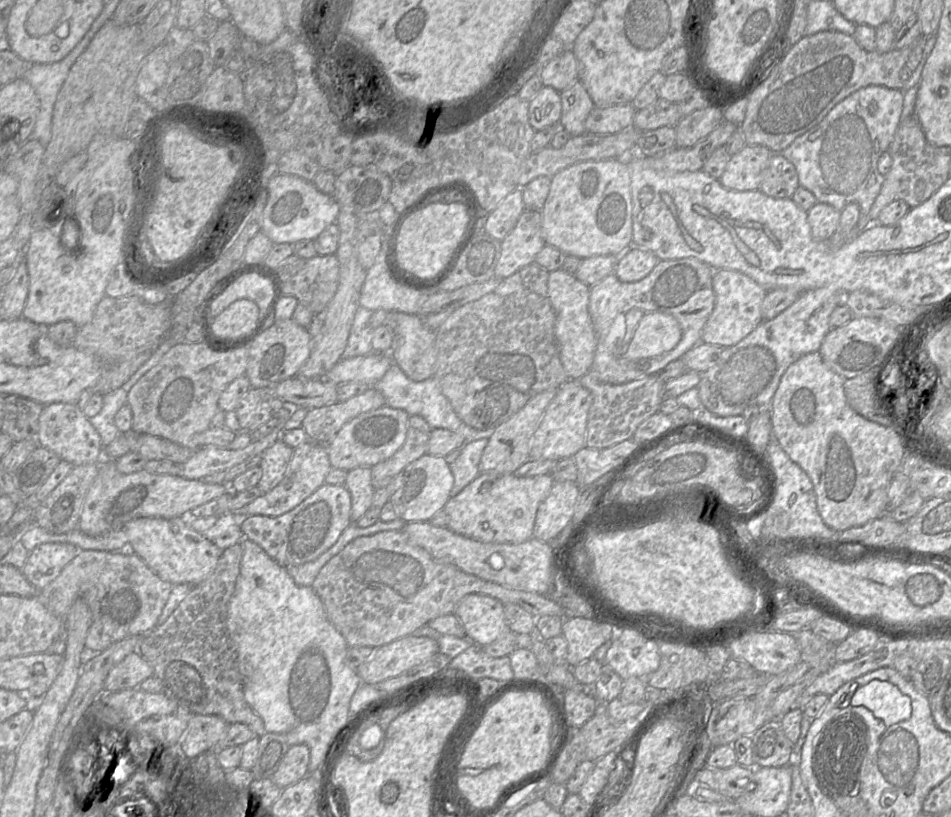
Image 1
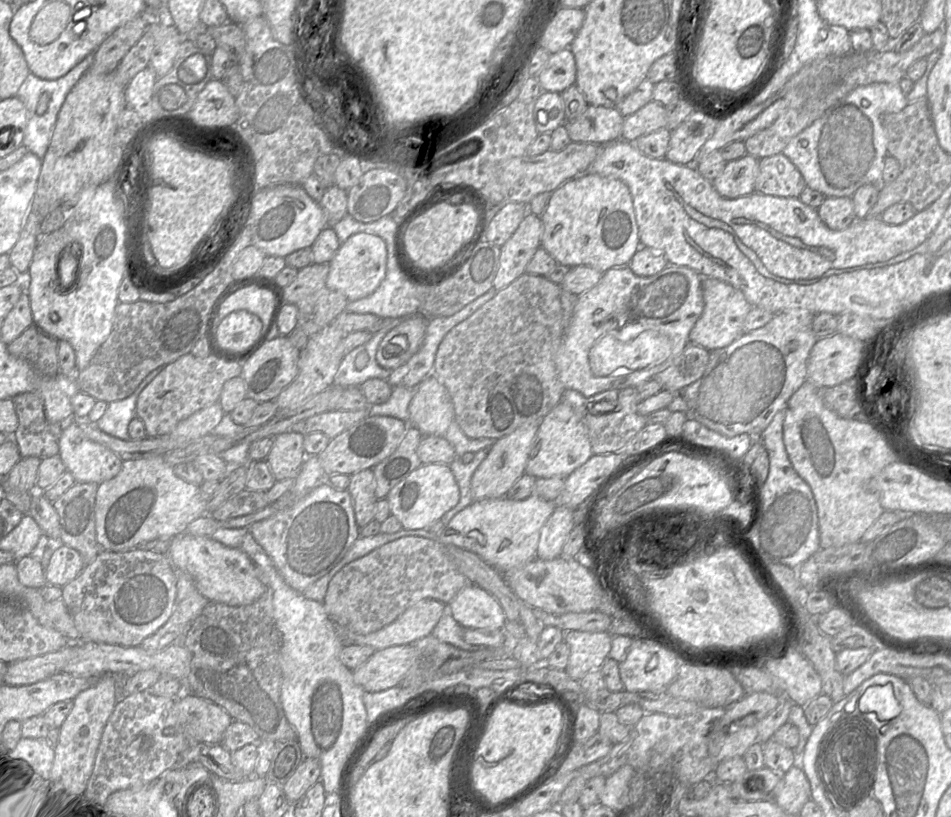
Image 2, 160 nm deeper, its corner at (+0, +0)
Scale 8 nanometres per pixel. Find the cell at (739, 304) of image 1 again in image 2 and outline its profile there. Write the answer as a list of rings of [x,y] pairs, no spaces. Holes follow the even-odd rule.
[[[702,277],[704,310],[689,333],[689,342],[708,351],[730,345],[743,333],[743,323],[752,305],[732,285],[716,278]]]

